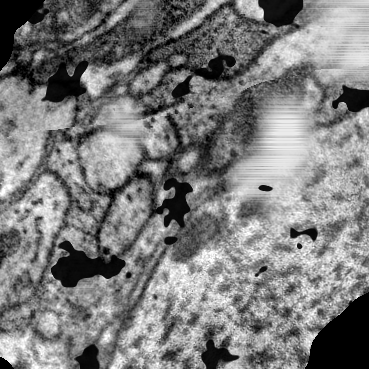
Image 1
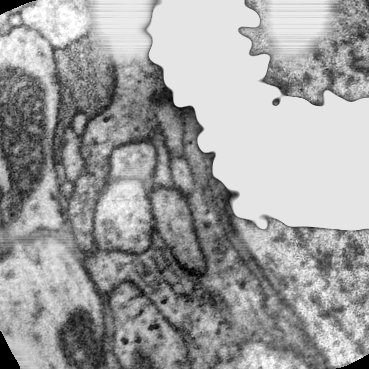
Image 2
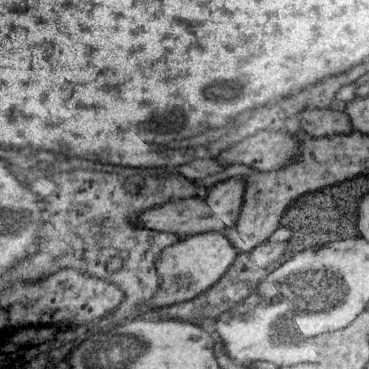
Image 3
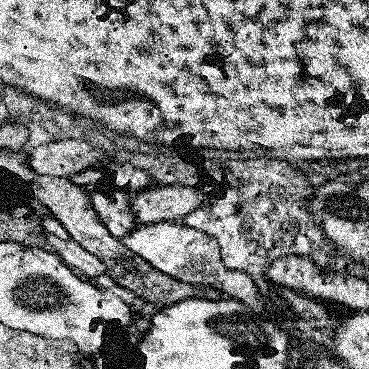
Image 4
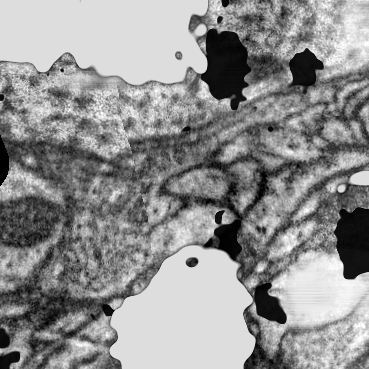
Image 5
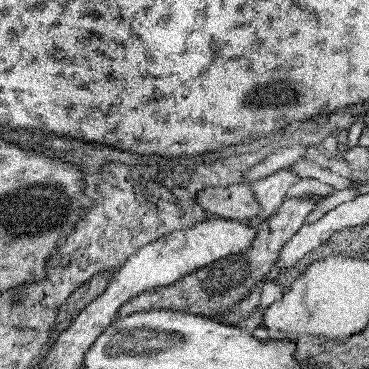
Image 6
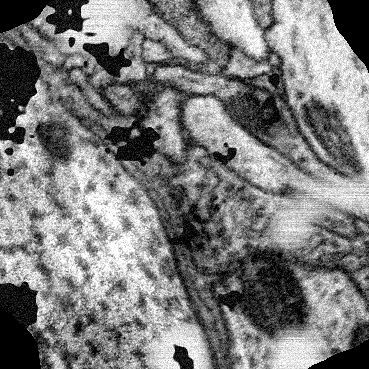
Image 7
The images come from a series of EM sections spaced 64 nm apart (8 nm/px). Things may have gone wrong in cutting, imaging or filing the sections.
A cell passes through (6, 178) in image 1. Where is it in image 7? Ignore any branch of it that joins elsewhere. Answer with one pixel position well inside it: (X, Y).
(331, 80)

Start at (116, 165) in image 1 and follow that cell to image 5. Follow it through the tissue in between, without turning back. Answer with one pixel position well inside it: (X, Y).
(169, 246)

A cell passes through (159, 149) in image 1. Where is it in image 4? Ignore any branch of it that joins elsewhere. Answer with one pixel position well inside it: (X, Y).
(112, 207)

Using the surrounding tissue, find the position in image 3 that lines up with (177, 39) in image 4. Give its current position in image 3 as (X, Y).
(184, 27)

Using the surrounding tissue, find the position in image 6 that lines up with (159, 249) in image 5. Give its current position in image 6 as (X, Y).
(170, 255)

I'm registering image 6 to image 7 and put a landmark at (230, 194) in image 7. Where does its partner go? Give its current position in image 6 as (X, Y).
(161, 216)

